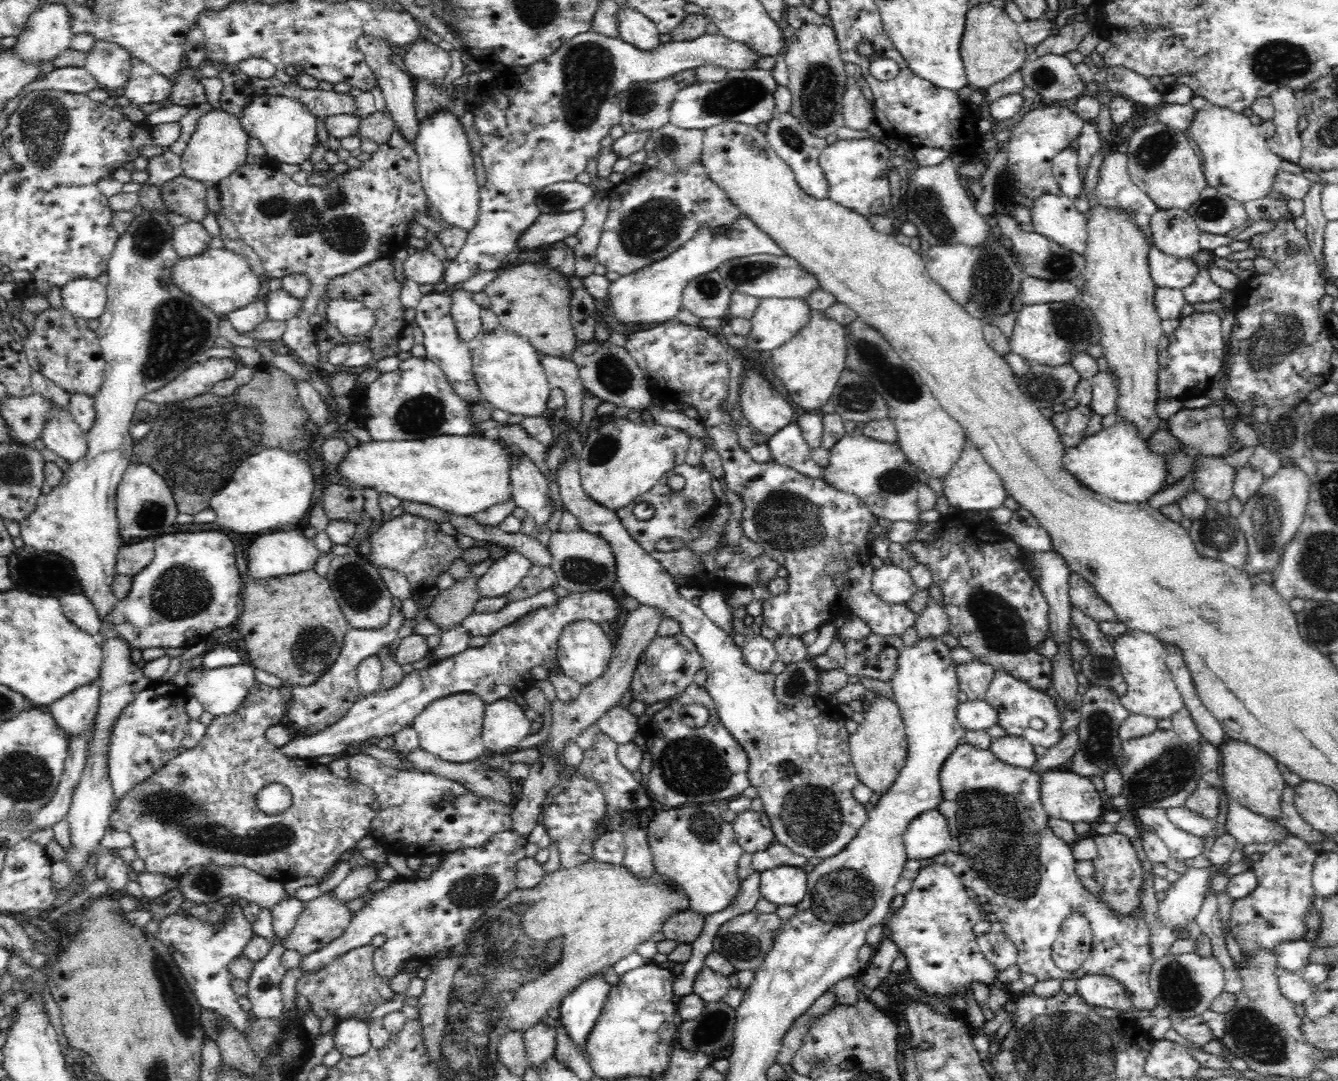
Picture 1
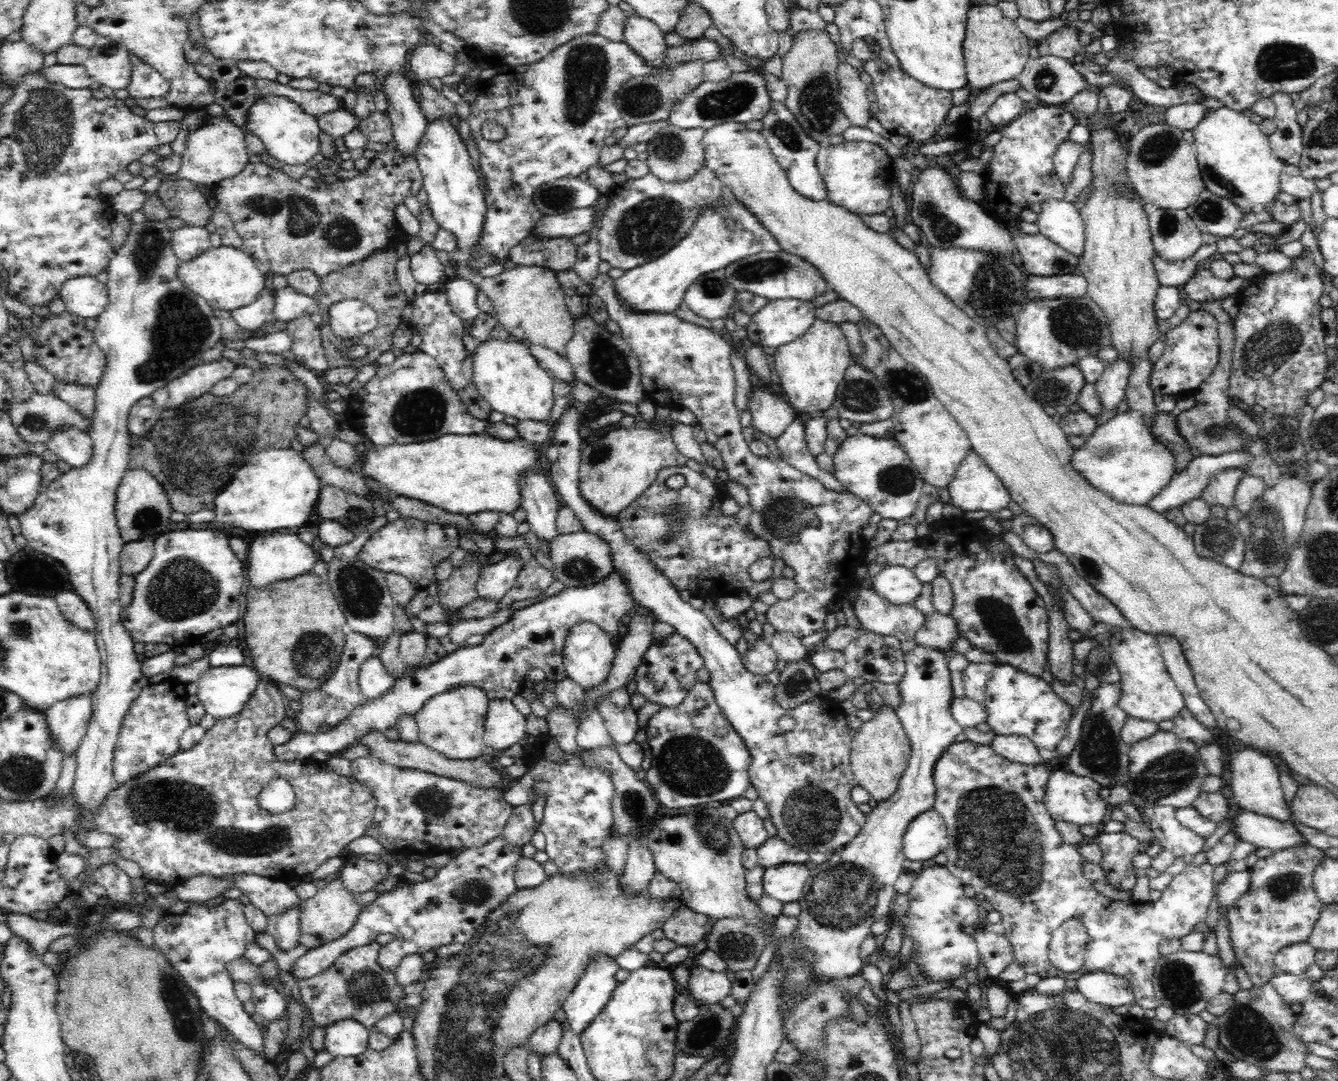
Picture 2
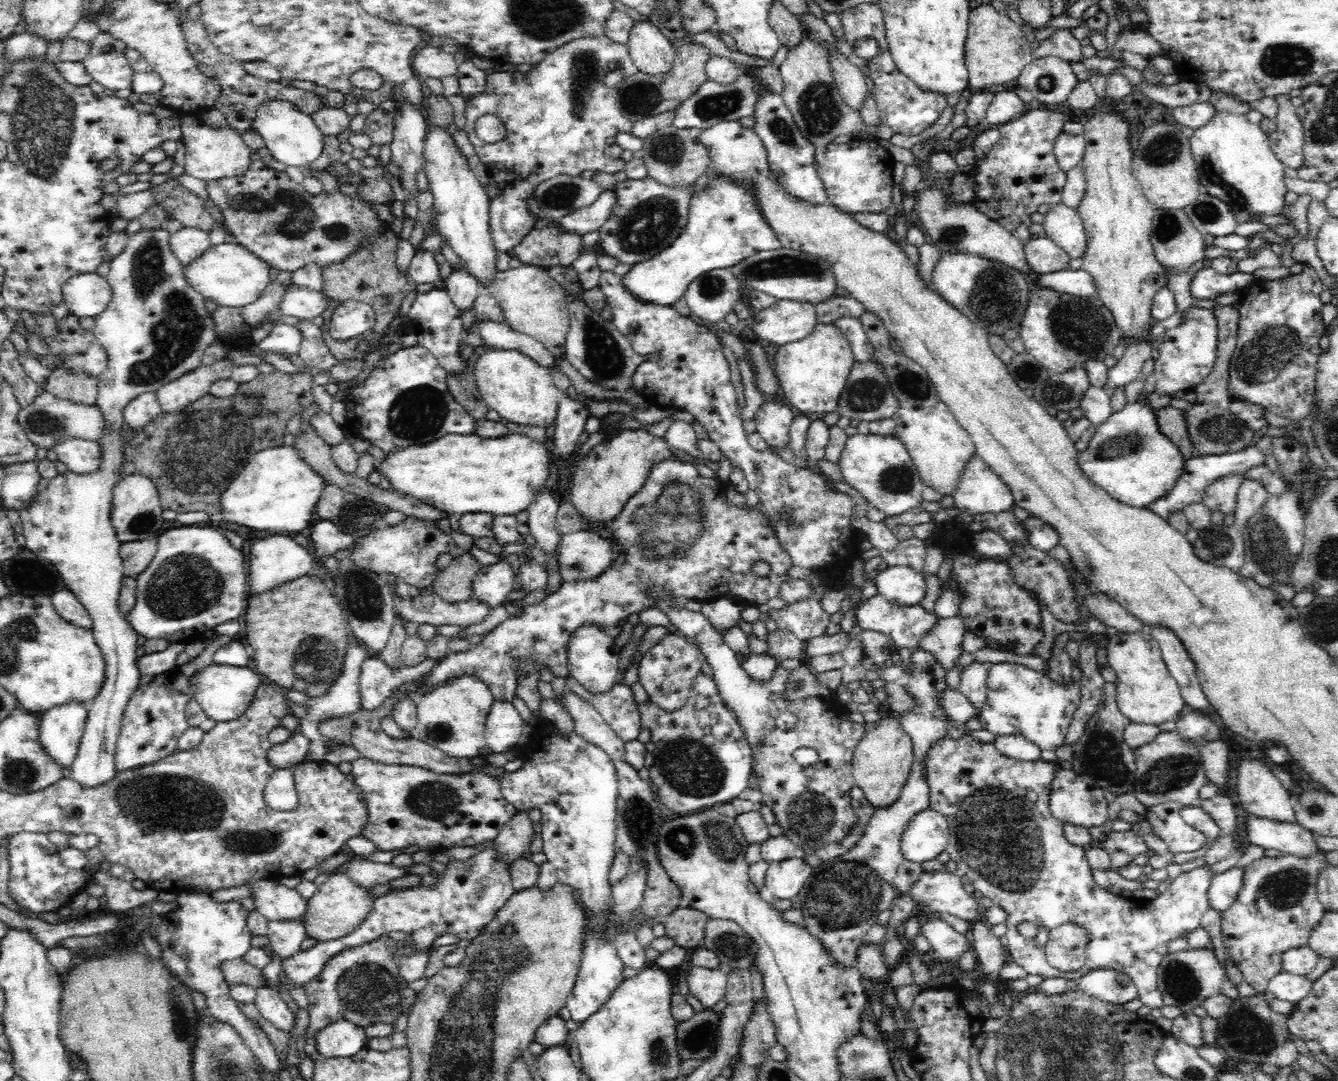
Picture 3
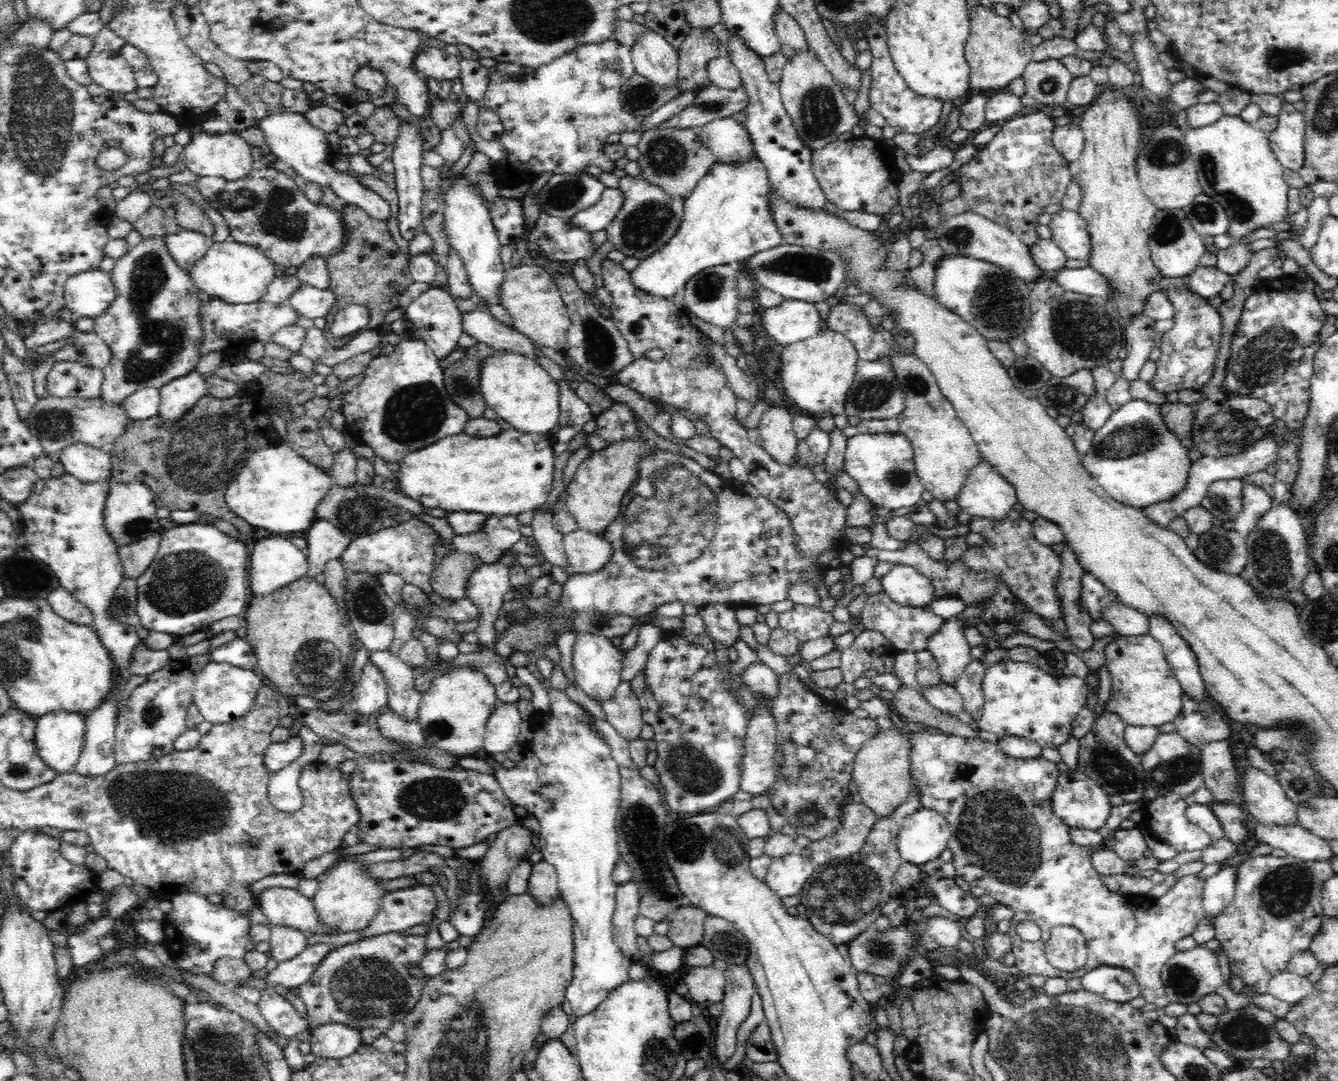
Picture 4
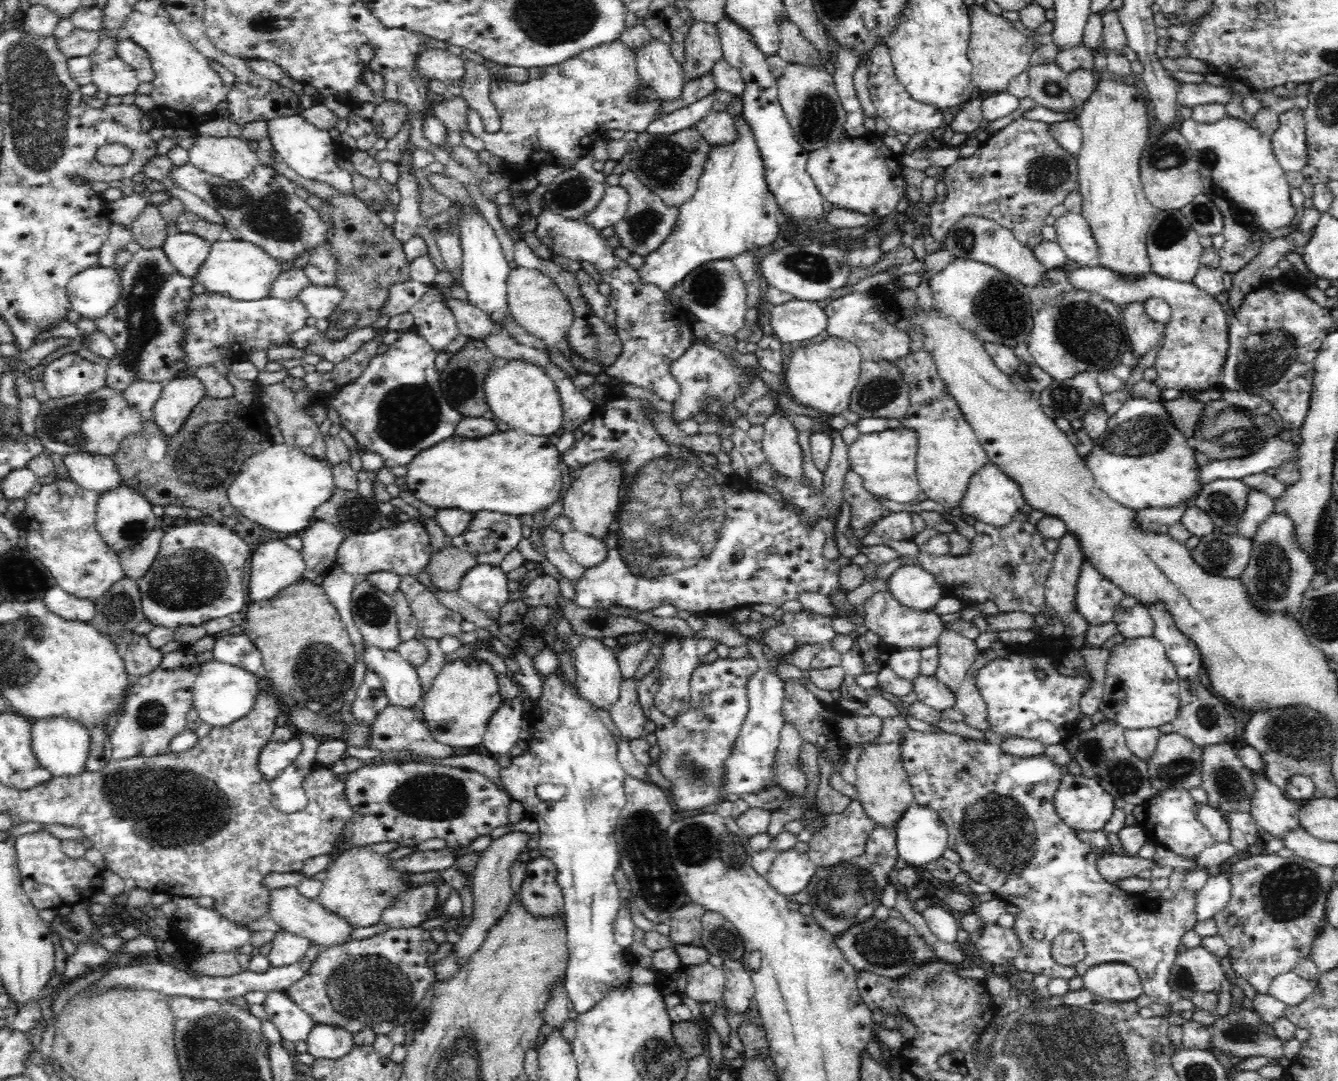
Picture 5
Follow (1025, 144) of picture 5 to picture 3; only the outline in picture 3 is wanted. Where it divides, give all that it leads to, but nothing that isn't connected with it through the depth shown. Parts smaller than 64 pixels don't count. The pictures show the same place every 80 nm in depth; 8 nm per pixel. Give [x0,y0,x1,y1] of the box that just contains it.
[969,107,1067,245]

